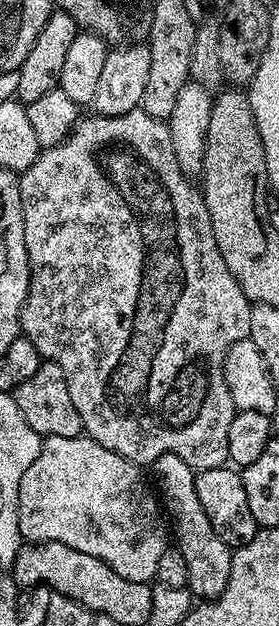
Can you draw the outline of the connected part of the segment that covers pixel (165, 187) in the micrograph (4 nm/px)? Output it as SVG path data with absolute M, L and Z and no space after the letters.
M141 109L120 115L100 115L80 118L76 128L66 141L56 147L45 147L39 156L19 175L21 205L25 221L25 249L31 266L31 280L21 309L19 330L22 338L37 345L44 360L61 365L65 381L69 385L69 397L81 413L81 421L87 438L116 451L121 457L136 465L151 465L165 453L176 454L196 472L222 467L228 462L229 425L237 410L223 376L223 359L237 341L251 334L251 308L253 304L241 293L241 285L229 273L221 249L217 249L217 237L213 237L213 225L209 221L207 206L200 188L183 174L173 153L173 141L164 120L149 117Z

